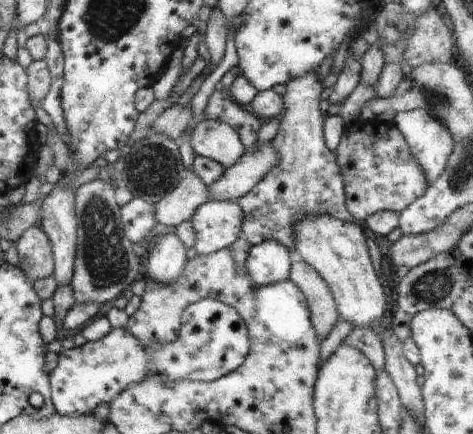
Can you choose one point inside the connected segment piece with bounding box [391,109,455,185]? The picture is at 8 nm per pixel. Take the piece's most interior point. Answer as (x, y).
(428, 143)

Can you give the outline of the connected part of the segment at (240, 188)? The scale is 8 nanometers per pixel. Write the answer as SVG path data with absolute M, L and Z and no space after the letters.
M270 143L246 150L239 161L225 168L222 178L208 187L209 199L235 201L257 185L257 182L276 164Z

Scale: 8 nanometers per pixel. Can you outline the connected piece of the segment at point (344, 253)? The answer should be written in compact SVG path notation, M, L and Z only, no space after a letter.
M320 215L298 221L294 225L294 233L294 254L311 266L325 282L332 295L338 319L347 322L352 330L371 329L373 322L380 323L388 314L390 294L375 276L360 227L330 215Z

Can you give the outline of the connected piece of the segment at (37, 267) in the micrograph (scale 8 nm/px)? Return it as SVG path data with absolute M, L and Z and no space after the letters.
M29 228L16 242L20 255L19 267L32 281L54 275L54 247L42 228Z

